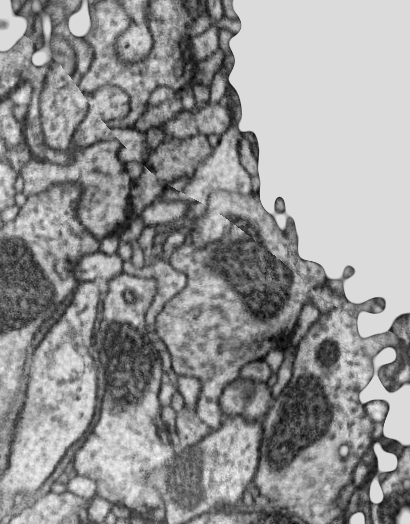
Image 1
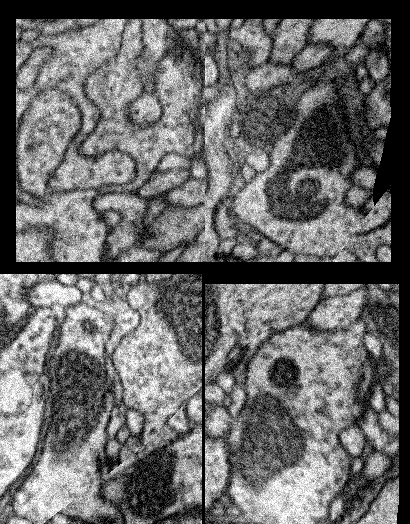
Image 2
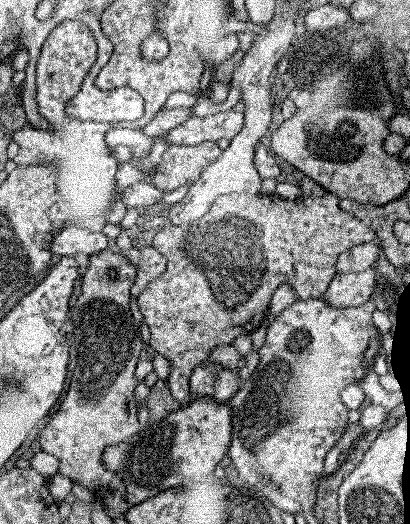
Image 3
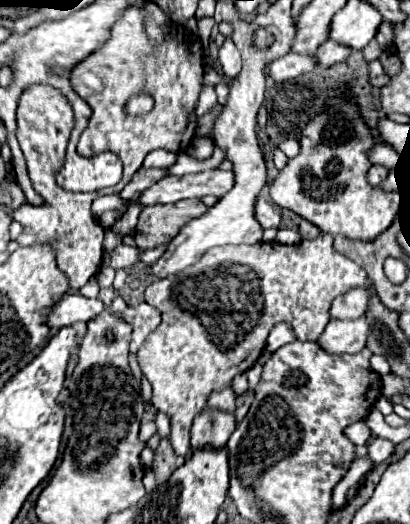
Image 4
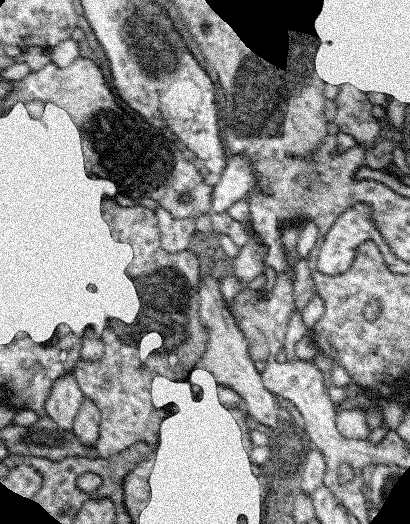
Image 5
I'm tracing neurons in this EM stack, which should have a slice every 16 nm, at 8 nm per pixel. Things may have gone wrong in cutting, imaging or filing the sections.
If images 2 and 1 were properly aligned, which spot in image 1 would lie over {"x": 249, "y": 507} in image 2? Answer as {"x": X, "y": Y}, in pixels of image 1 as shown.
{"x": 273, "y": 494}

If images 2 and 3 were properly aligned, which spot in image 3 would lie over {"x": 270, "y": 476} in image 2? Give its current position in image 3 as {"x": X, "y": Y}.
{"x": 267, "y": 435}

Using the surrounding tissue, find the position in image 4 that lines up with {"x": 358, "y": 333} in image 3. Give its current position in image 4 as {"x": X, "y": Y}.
{"x": 358, "y": 376}

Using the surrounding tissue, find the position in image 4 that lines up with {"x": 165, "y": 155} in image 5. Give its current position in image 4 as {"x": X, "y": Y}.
{"x": 84, "y": 384}

